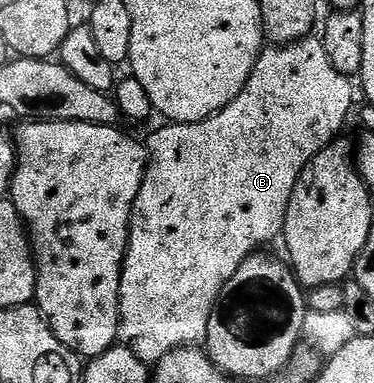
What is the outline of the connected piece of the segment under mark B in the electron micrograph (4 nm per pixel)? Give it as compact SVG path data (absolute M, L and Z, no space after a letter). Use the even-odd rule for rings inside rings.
M319 37L299 38L297 42L276 44L265 49L254 64L250 80L246 80L242 92L238 92L238 96L234 96L234 100L230 100L230 104L226 104L226 108L222 108L214 116L201 122L164 124L161 130L154 131L146 138L148 167L142 188L134 200L128 229L128 251L124 257L124 270L120 274L120 338L123 345L129 346L143 362L161 362L170 352L180 350L183 346L196 346L207 339L212 309L230 276L234 276L234 272L242 268L246 259L264 248L267 242L272 242L275 238L277 241L283 235L286 208L290 208L290 196L294 192L294 184L298 184L298 176L302 176L306 164L314 155L322 152L322 148L329 146L334 139L341 137L343 130L340 129L347 124L348 113L352 110L352 86L354 90L353 79L338 72L334 64L330 64L330 56L326 56L326 48Z

